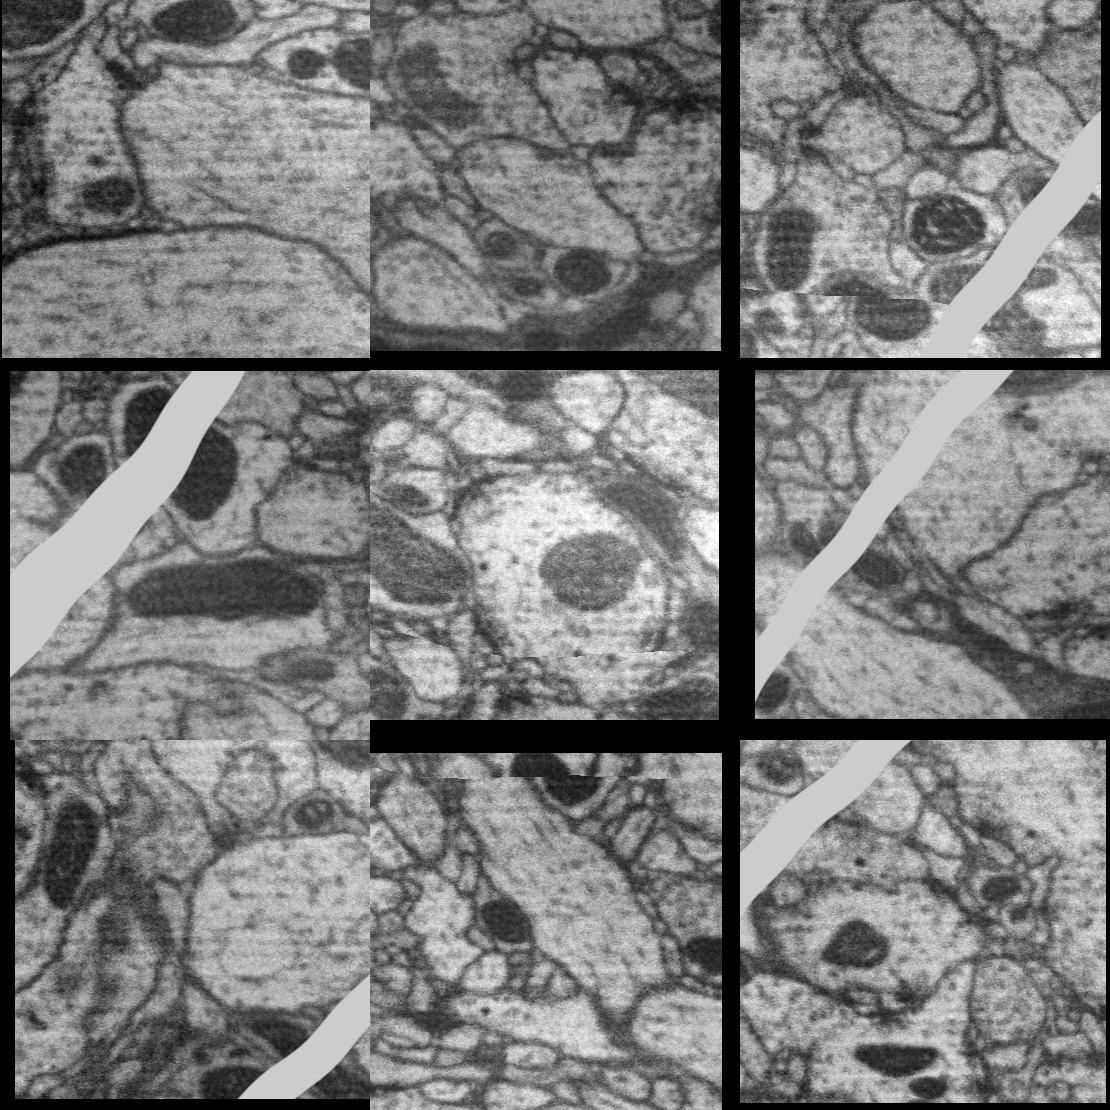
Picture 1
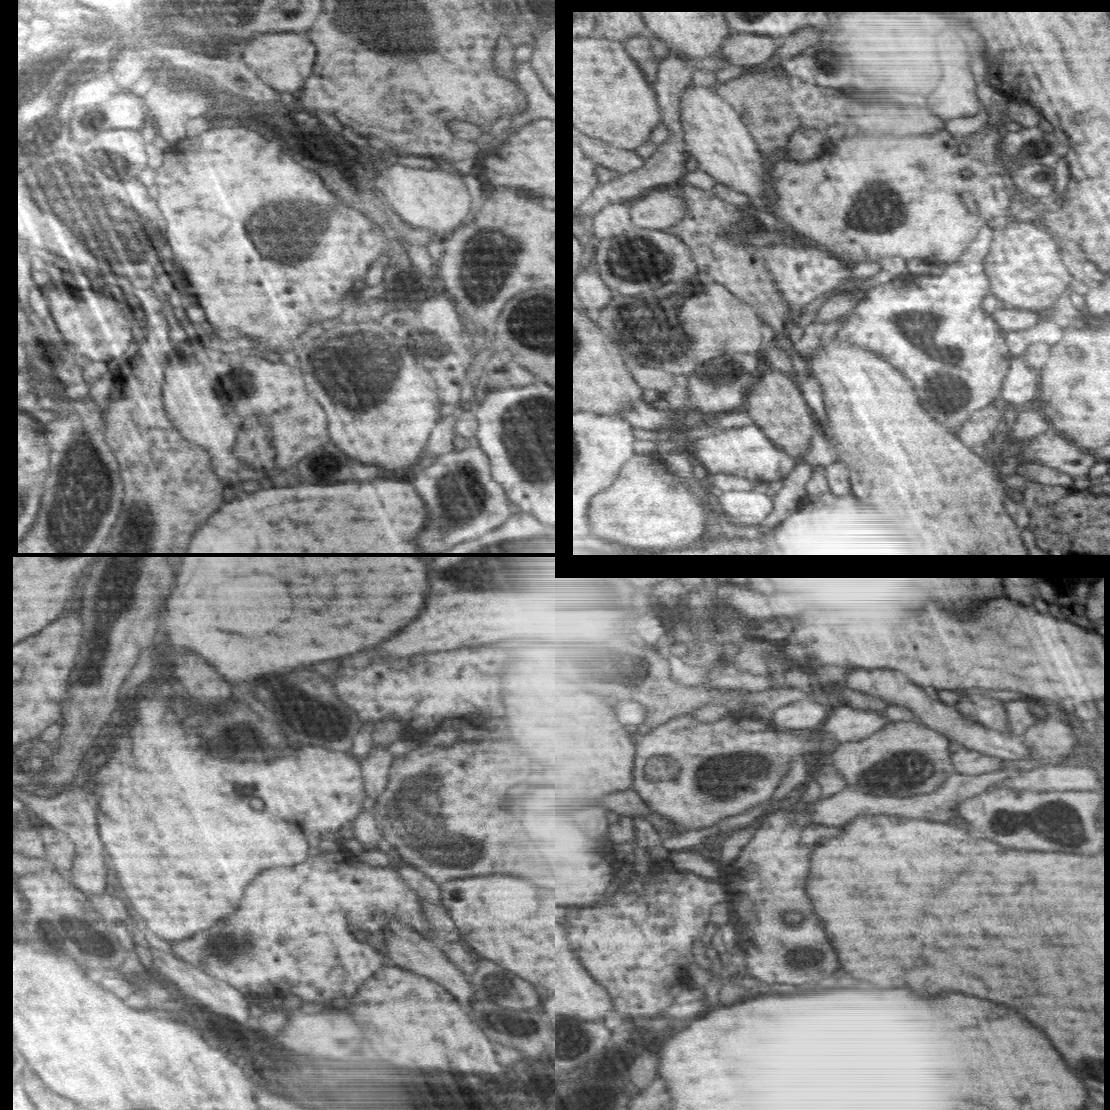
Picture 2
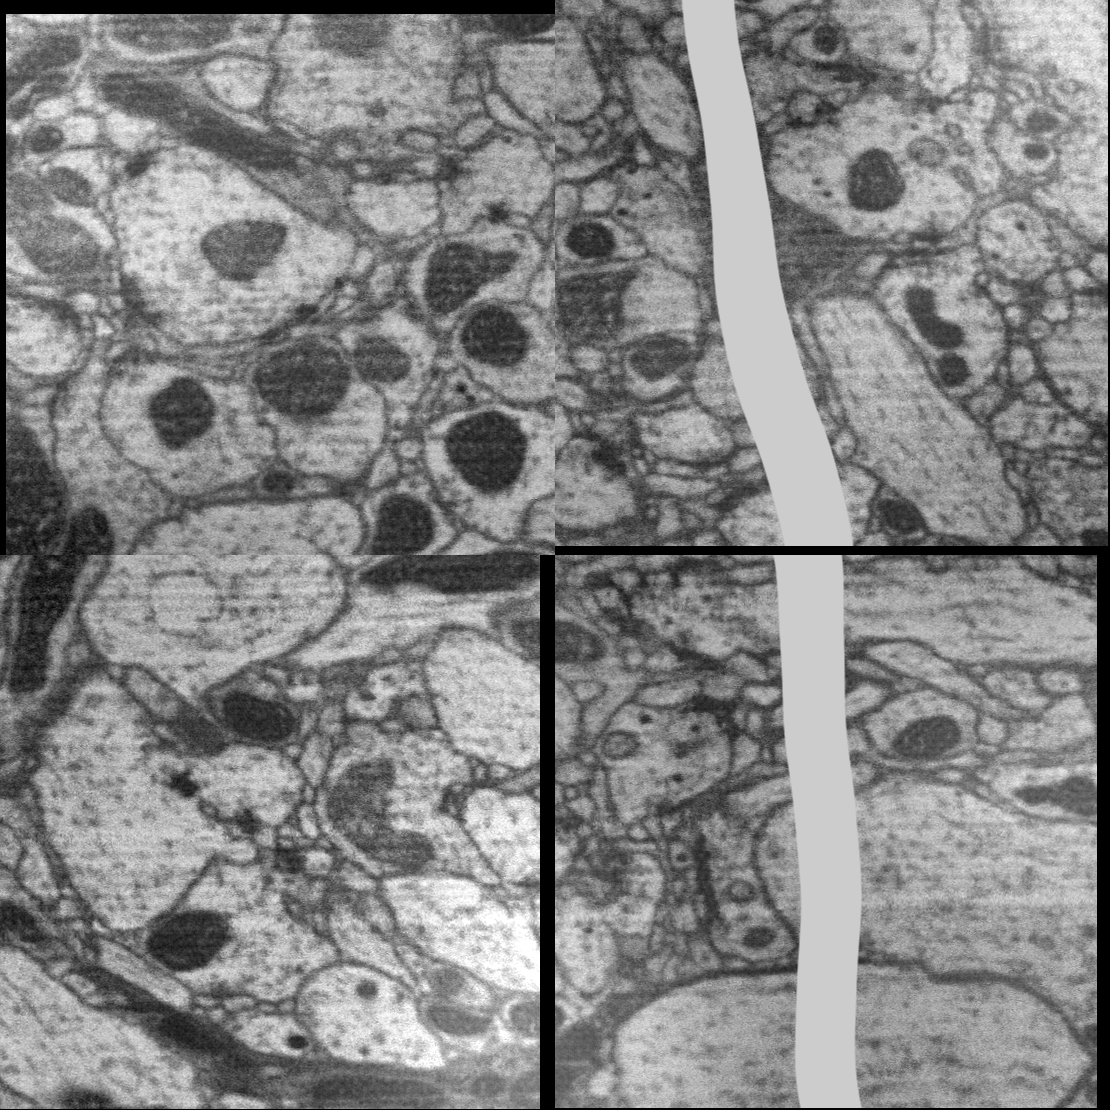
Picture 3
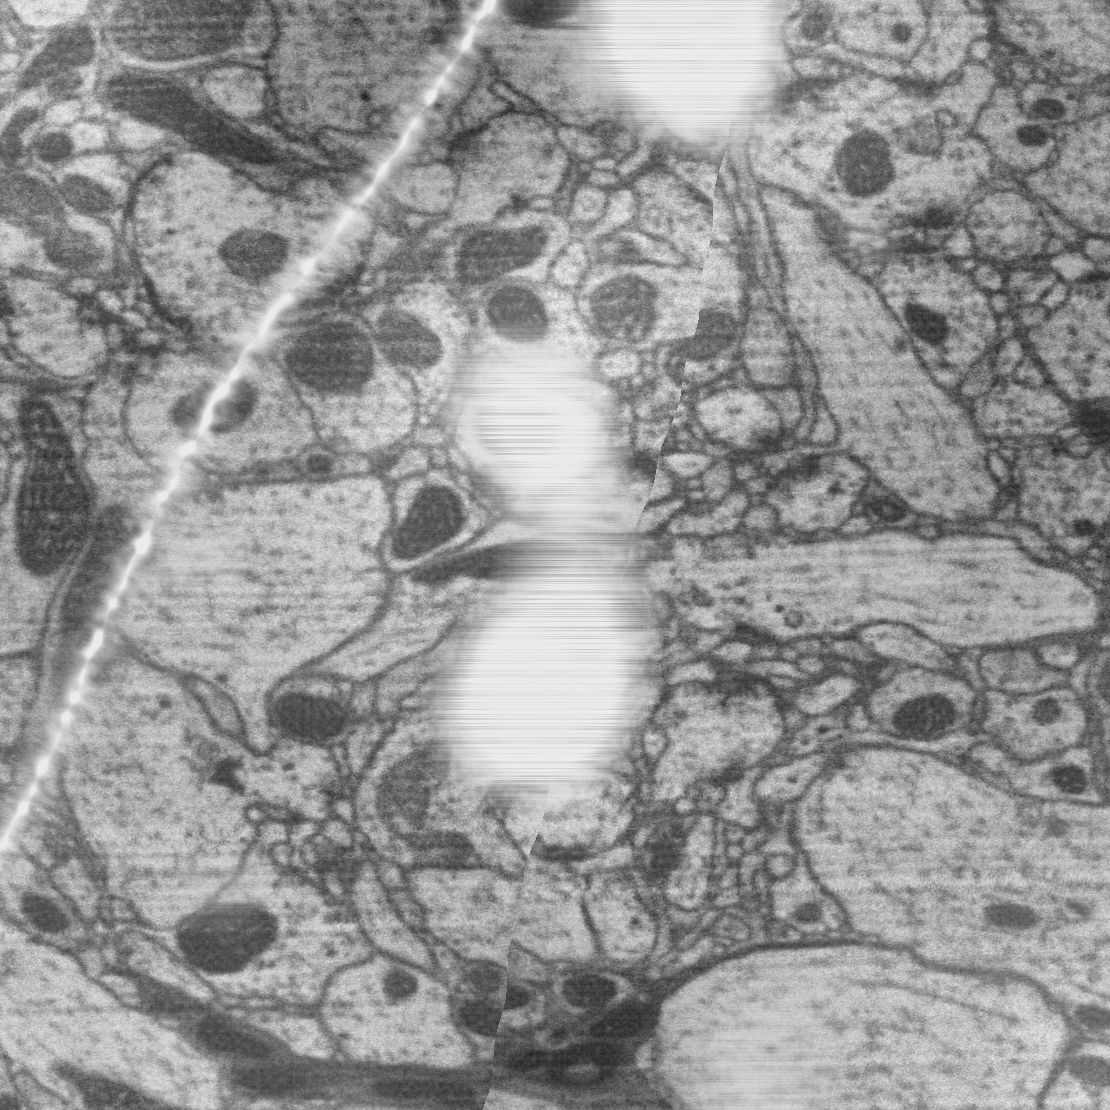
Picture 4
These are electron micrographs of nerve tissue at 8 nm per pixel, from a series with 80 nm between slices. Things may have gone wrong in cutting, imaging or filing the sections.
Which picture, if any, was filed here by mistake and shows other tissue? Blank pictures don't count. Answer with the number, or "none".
none

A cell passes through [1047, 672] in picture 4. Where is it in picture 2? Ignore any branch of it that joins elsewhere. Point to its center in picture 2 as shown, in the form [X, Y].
[983, 711]

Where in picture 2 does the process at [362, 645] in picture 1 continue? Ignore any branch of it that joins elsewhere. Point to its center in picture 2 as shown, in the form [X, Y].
[617, 668]

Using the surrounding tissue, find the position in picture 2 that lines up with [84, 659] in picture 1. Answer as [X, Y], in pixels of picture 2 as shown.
[414, 635]

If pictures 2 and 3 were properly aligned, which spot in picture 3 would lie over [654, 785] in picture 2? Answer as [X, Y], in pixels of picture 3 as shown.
[617, 764]

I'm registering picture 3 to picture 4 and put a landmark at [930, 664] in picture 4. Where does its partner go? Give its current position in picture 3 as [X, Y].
[938, 681]

